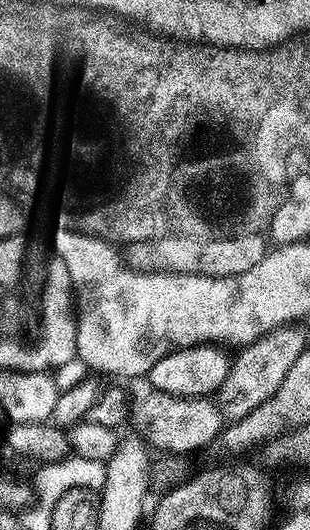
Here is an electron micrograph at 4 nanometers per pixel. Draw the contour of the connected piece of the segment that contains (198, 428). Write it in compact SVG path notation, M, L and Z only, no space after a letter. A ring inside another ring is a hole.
M155 392L154 405L145 405L142 401L134 401L132 405L132 425L134 425L139 434L155 450L163 449L166 455L178 455L174 453L194 453L197 449L206 449L210 444L219 440L220 434L224 428L224 418L221 409L210 397L173 397L167 393Z

